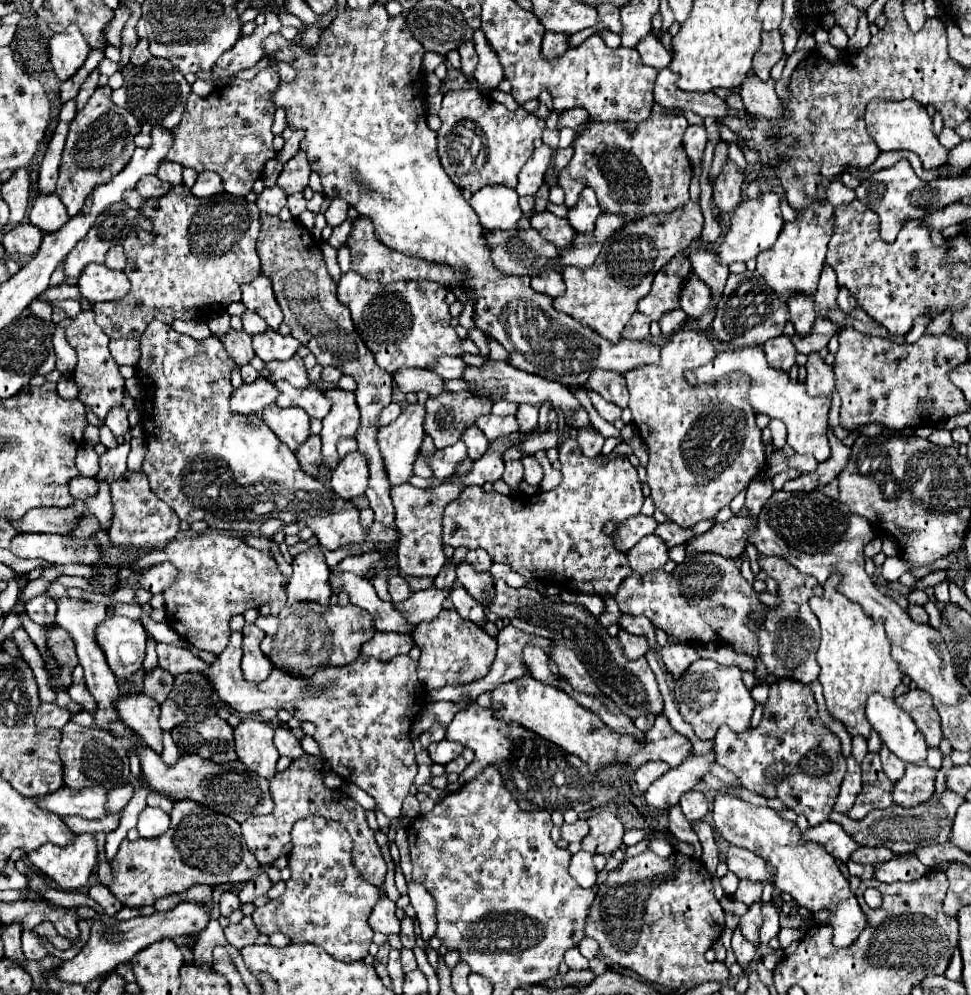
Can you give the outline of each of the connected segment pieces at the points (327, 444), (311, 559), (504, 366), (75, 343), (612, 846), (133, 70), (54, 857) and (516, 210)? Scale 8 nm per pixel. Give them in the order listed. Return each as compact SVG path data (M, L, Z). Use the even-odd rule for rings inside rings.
M339 387L327 389L325 397L331 399L331 411L323 419L321 429L321 443L323 443L323 457L325 463L335 469L339 463L337 457L337 441L343 437L355 437L359 427L359 409L355 403L355 395L349 391L343 391Z
M317 547L299 553L293 559L293 575L287 585L287 605L293 605L297 601L315 601L321 605L329 605L331 587L327 579L329 567Z
M485 361L481 367L465 367L463 371L463 381L467 381L467 385L473 389L473 395L481 395L481 397L487 397L491 399L493 403L503 399L503 401L513 401L513 403L551 403L553 407L561 407L565 415L569 415L569 411L577 411L575 415L575 421L573 421L573 429L581 429L581 427L591 427L589 423L589 415L587 411L581 407L581 403L573 397L573 393L563 387L561 383L553 383L553 381L547 381L539 375L531 375L531 373L525 373L521 369L515 369L513 365L505 363L505 361Z
M91 309L81 311L71 327L67 327L67 341L69 345L77 351L77 365L73 371L73 381L79 387L79 395L77 399L81 403L85 403L87 407L91 407L91 411L99 417L105 419L107 411L111 407L123 405L123 391L125 391L125 379L119 373L119 365L113 361L111 353L109 353L109 337L101 331L101 327L95 325L95 313Z
M599 809L597 815L587 819L589 823L589 833L581 841L583 851L589 853L601 853L601 855L611 855L615 849L621 847L623 843L623 823L609 811L609 809Z
M151 59L143 67L129 67L123 71L123 87L113 91L113 103L131 111L141 123L161 125L173 129L183 115L183 107L187 103L187 95L191 93L191 85L185 83L185 77L171 67L165 59Z
M81 833L75 837L71 847L55 847L53 843L47 843L37 851L31 851L31 857L27 853L27 859L31 859L31 865L35 865L43 875L53 879L61 891L77 891L87 885L89 875L97 865L97 841L89 833Z
M489 185L471 197L471 207L485 229L517 229L523 211L515 189Z

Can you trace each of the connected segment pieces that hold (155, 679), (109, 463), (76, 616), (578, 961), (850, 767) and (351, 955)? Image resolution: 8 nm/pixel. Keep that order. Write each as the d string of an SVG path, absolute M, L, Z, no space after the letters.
M159 667L149 675L145 675L143 679L143 693L159 705L169 699L171 689L173 689L173 677L167 675L167 671L159 671Z
M123 441L121 445L117 445L115 449L105 451L105 455L99 457L101 463L101 471L95 477L97 481L107 479L109 483L113 483L115 479L119 479L119 475L123 475L127 471L127 455L129 455L129 441Z
M51 581L49 589L47 589L55 601L57 601L57 625L63 627L65 631L71 633L75 645L77 645L77 655L79 655L79 663L81 667L85 669L85 685L87 689L91 691L91 695L95 697L95 703L97 703L97 709L95 709L95 723L97 723L97 729L103 729L103 731L111 731L111 723L117 723L121 721L117 709L115 709L115 703L119 701L121 693L119 693L119 685L117 685L117 679L113 675L113 671L109 669L107 661L105 661L105 655L103 651L99 649L99 643L97 643L97 627L103 623L105 619L105 609L107 605L103 603L85 603L81 599L69 599L69 597L63 597L65 593L65 587L59 585L57 581Z
M573 947L565 953L565 963L569 965L569 969L575 969L575 971L589 969L589 961L579 953L579 947Z
M849 757L847 759L847 773L845 773L839 797L837 797L835 805L833 805L833 811L847 815L849 809L853 807L855 797L859 795L859 791L861 791L861 771L859 771L859 765L855 763L855 759Z
M305 817L293 827L293 853L289 855L289 869L291 879L287 881L287 889L279 899L269 901L263 907L257 907L253 913L253 921L263 935L273 935L275 931L281 931L283 935L291 937L291 943L303 945L313 943L321 949L325 949L329 955L333 955L339 961L353 963L363 961L369 955L369 945L373 939L373 931L367 925L367 919L379 899L379 889L371 883L367 883L359 871L353 867L351 861L351 847L353 841L347 833L347 829L331 819L325 817Z

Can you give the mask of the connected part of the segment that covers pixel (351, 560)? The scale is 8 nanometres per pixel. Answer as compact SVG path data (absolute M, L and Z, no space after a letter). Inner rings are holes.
M367 553L367 555L359 555L359 557L347 557L333 571L335 573L339 573L339 571L351 571L355 575L365 577L367 573L371 573L371 565L375 561L379 561L379 559L381 559L379 553Z

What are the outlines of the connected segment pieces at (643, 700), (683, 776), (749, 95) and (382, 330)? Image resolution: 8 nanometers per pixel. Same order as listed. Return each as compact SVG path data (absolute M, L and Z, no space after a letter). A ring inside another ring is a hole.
M495 579L495 599L493 603L485 605L485 609L497 613L499 617L507 617L513 627L525 633L555 639L571 647L575 655L579 657L579 661L587 667L587 673L593 677L601 693L611 697L627 717L637 719L647 713L659 715L663 711L663 697L657 687L657 679L651 667L647 665L645 657L629 661L623 653L619 639L609 637L607 631L599 625L599 621L583 605L549 601L541 597L535 589L529 589L529 587L513 589L505 581Z
M713 751L707 755L691 755L679 767L669 769L665 775L661 775L651 785L651 791L647 789L645 793L647 803L655 809L667 809L671 805L677 805L681 793L691 791L699 781L703 781L713 761L715 761Z
M757 75L747 77L741 85L741 99L749 115L761 115L765 119L779 119L783 115L773 79L761 81Z
M349 271L339 281L337 297L349 307L355 331L361 335L375 361L387 373L399 367L427 367L441 355L479 353L471 339L459 339L451 325L449 305L445 303L447 289L435 281L397 281L391 285L363 279L359 273Z

